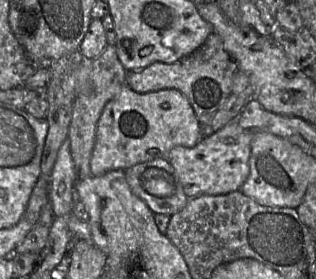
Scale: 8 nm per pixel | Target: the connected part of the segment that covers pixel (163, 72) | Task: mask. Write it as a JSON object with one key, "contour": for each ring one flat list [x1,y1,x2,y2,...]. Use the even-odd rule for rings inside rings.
{"contour":[[212,33,200,48,177,62,155,62,142,70,128,71,127,84,137,93,179,90,189,100,200,124,209,125,232,94,233,78,238,70,237,60,226,51,220,35]]}

